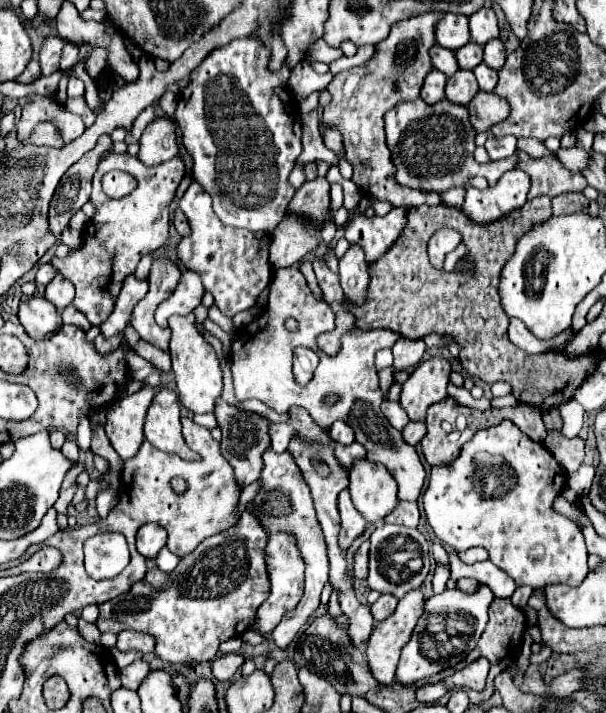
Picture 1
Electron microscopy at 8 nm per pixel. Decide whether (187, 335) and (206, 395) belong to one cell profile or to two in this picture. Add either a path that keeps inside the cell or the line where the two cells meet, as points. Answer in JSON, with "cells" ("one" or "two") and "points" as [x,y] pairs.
{"cells":"one","points":[[195,365]]}

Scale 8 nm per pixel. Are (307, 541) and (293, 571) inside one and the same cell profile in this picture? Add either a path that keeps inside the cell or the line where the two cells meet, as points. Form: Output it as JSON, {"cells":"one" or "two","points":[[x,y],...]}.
{"cells":"two","points":[[268,533],[287,531],[295,535],[296,547],[299,547],[300,555],[303,557],[306,566],[303,597],[299,605],[290,611]]}

